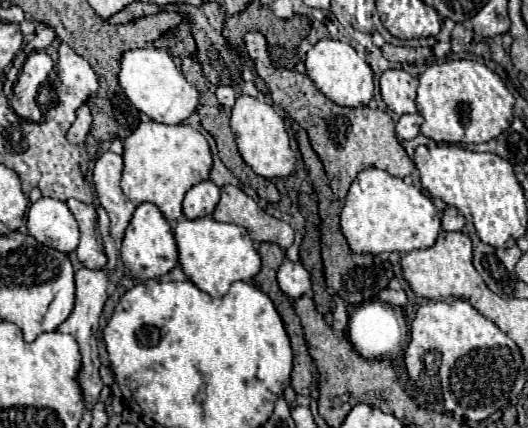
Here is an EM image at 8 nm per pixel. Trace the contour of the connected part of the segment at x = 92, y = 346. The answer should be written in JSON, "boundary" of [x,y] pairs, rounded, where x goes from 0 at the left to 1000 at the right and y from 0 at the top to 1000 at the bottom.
{"boundary":[[[148,629],[144,633],[144,713],[140,713],[140,727],[133,731],[133,741],[110,764],[110,773],[117,778],[133,778],[148,811],[152,811],[152,829],[155,829],[155,867],[148,876],[148,890],[152,890],[152,904],[155,904],[155,918],[159,918],[159,937],[163,942],[178,942],[189,923],[189,909],[193,909],[193,886],[189,886],[189,839],[186,839],[186,797],[182,797],[182,773],[189,764],[189,736],[193,736],[193,717],[205,699],[205,685],[201,685],[201,666],[205,666],[205,647],[193,629]]]}

